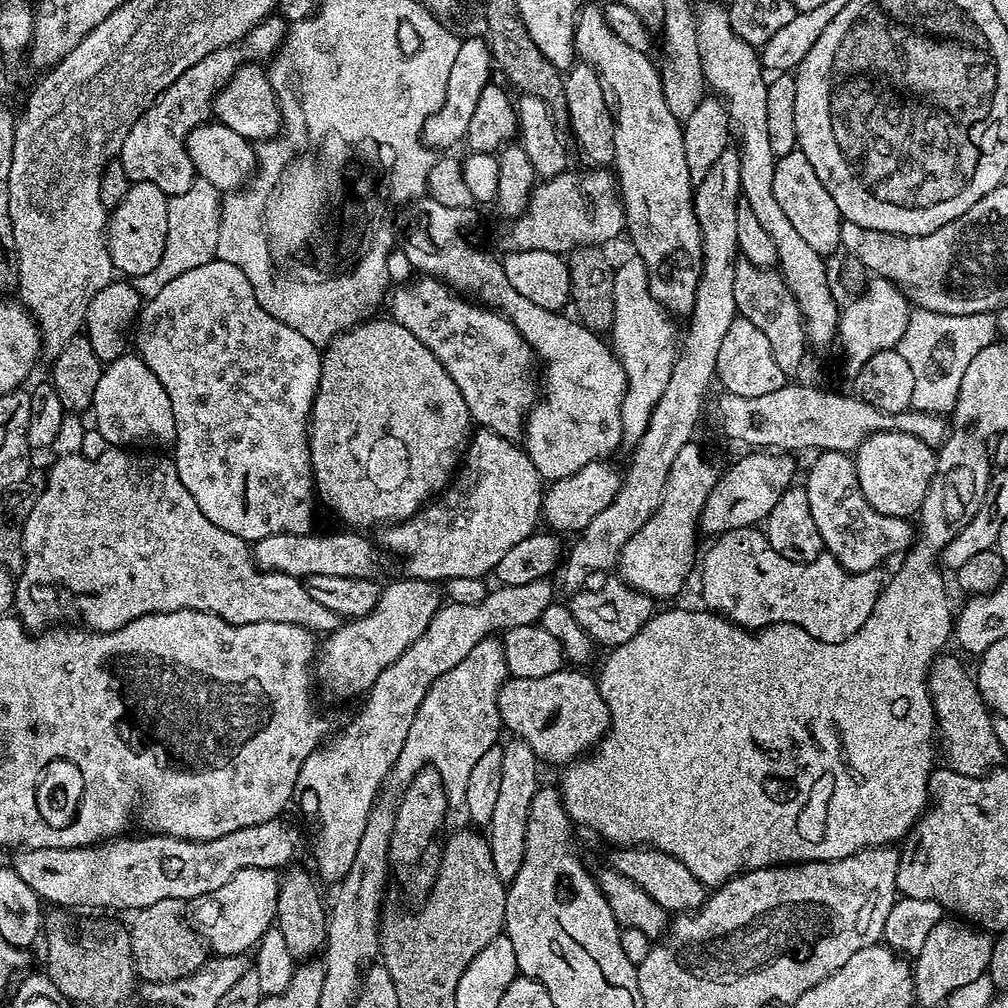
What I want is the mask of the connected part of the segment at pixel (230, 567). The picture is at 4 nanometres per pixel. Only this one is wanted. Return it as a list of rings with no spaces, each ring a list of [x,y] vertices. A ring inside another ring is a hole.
[[[110,446],[106,450],[106,454],[102,454],[102,458],[91,460],[82,455],[74,456],[56,456],[53,459],[52,469],[47,469],[46,479],[44,481],[44,489],[42,494],[34,502],[34,510],[30,510],[30,514],[24,523],[22,530],[22,538],[20,539],[20,552],[24,556],[24,565],[21,566],[20,572],[16,576],[16,602],[14,605],[15,615],[18,617],[21,624],[29,630],[44,630],[49,626],[55,625],[57,622],[67,622],[72,626],[83,626],[85,629],[93,632],[113,632],[119,628],[124,628],[130,622],[134,622],[134,618],[142,618],[146,614],[154,614],[155,612],[173,612],[174,610],[198,610],[199,612],[209,612],[218,618],[222,618],[231,624],[253,624],[254,622],[290,622],[290,626],[302,626],[310,630],[313,634],[327,634],[339,628],[342,623],[342,617],[334,614],[334,610],[327,609],[326,606],[321,606],[315,598],[310,598],[310,590],[307,583],[303,579],[291,576],[290,574],[278,574],[277,572],[264,572],[258,568],[252,561],[250,555],[249,541],[238,538],[238,534],[230,534],[230,530],[222,530],[222,526],[214,526],[214,522],[210,522],[210,518],[206,518],[206,514],[202,514],[202,510],[198,510],[198,502],[194,502],[194,497],[190,495],[190,490],[186,490],[186,486],[182,486],[182,482],[178,478],[178,470],[176,469],[175,459],[169,458],[168,460],[164,454],[152,454],[156,456],[143,456],[143,451],[129,450],[124,446]]]

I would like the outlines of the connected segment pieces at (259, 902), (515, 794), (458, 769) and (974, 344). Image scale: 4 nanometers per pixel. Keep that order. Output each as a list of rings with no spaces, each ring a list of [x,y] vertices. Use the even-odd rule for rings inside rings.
[[[270,868],[238,870],[226,886],[218,886],[202,897],[204,904],[212,904],[200,912],[200,921],[194,927],[206,941],[207,947],[217,956],[226,954],[248,954],[256,948],[268,928],[273,927],[278,906],[280,877]],[[216,904],[224,904],[219,908]]]
[[[519,738],[509,739],[509,744],[503,745],[502,754],[502,783],[498,789],[498,799],[494,805],[494,814],[490,814],[490,822],[486,826],[486,839],[490,846],[490,854],[494,858],[494,870],[498,870],[498,878],[510,882],[522,867],[522,858],[526,858],[526,826],[530,818],[530,802],[534,802],[536,789],[541,787],[540,768],[541,761],[536,759],[534,750],[525,740]]]
[[[496,638],[478,642],[454,670],[446,670],[446,674],[439,676],[426,690],[418,714],[414,714],[410,734],[406,734],[406,746],[402,746],[402,754],[398,754],[398,762],[392,766],[391,783],[407,786],[427,766],[442,778],[449,805],[463,805],[470,770],[474,770],[478,758],[482,758],[486,750],[497,747],[499,740],[496,739],[502,733],[496,699],[507,679],[504,646]]]
[[[925,308],[909,311],[906,332],[898,350],[914,374],[912,407],[920,412],[951,413],[962,386],[962,376],[978,352],[998,340],[993,313],[938,314]]]

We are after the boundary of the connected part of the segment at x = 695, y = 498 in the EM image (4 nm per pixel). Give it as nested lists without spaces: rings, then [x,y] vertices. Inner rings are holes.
[[[693,442],[678,450],[670,465],[670,478],[666,478],[666,490],[662,494],[662,502],[658,502],[658,510],[654,510],[646,526],[642,526],[642,530],[638,530],[638,534],[634,534],[634,538],[630,538],[620,551],[619,579],[653,598],[678,595],[698,564],[696,534],[700,527],[700,515],[718,477],[718,468],[716,470],[704,457],[698,444]]]

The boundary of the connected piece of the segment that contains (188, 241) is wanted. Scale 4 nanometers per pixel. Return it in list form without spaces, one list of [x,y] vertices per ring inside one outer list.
[[[199,178],[193,180],[190,190],[171,197],[168,202],[166,242],[158,266],[150,274],[135,277],[134,283],[142,298],[155,298],[162,286],[167,286],[178,274],[206,266],[206,262],[217,259],[218,230],[220,229],[220,206],[222,193],[210,182]]]

